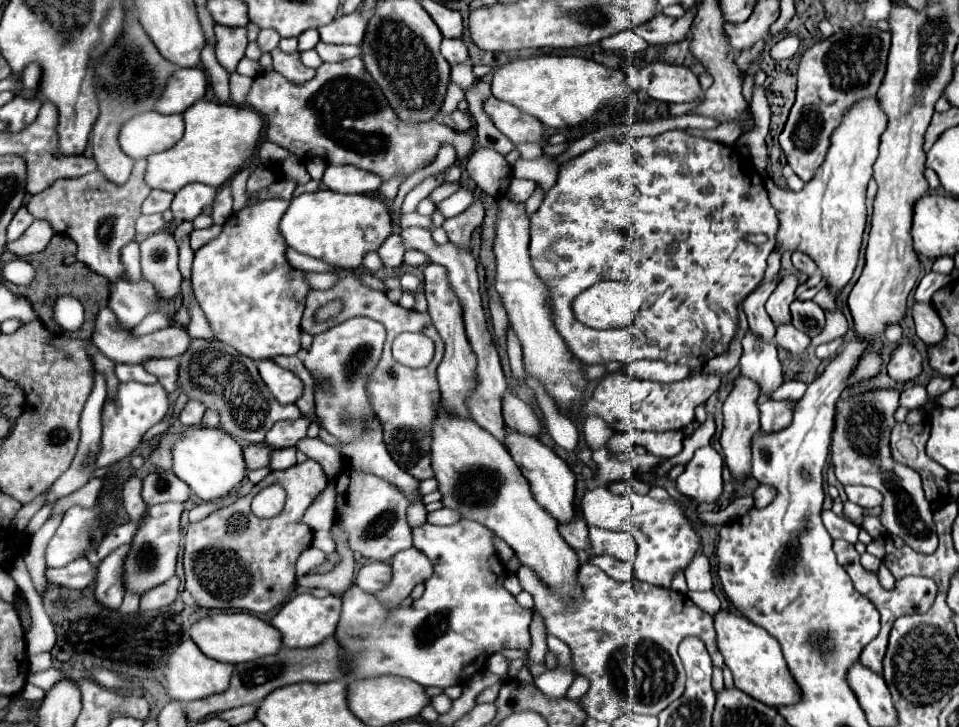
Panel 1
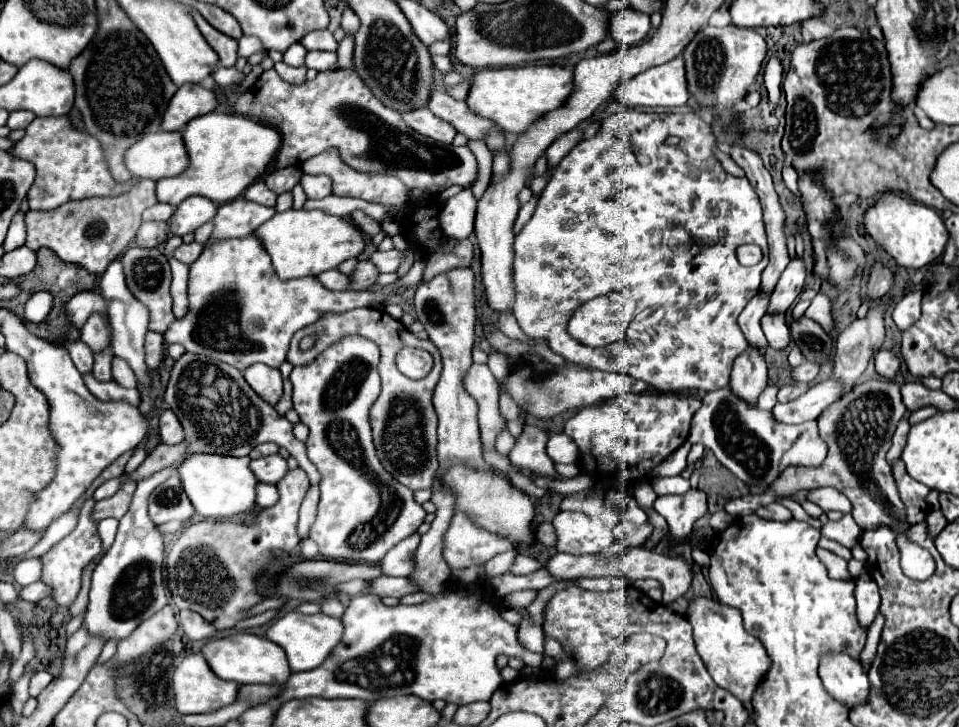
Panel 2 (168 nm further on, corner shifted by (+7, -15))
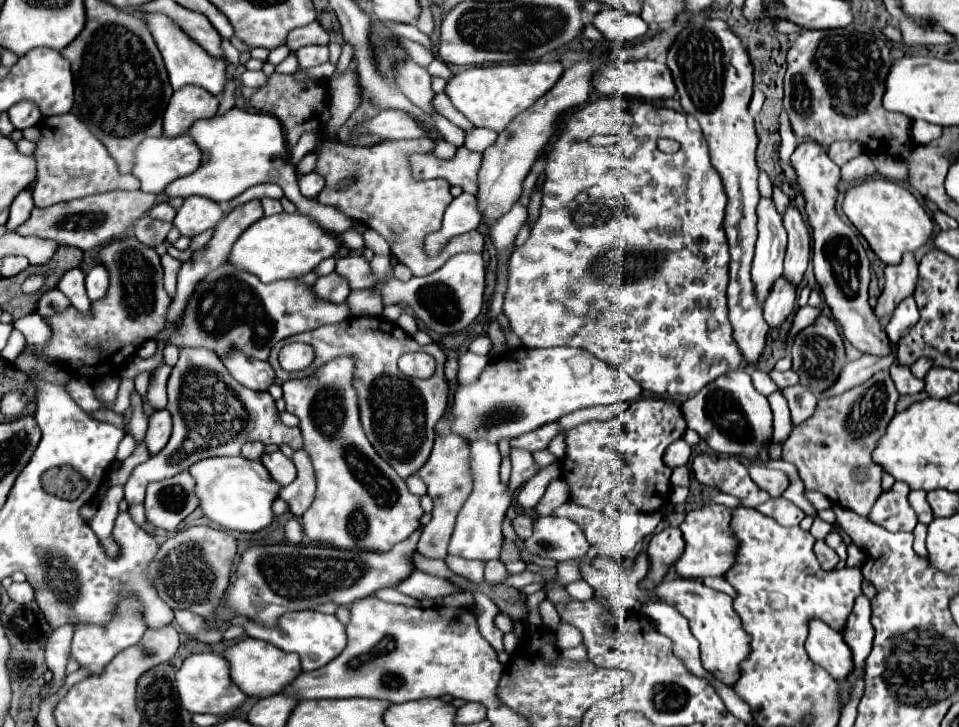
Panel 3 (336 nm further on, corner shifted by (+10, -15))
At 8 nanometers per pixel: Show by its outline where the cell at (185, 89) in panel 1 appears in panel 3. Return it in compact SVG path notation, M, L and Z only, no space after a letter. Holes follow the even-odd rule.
M186 85L170 97L164 113L164 135L178 137L188 131L188 127L206 117L214 117L218 111L218 99L206 89L196 85Z

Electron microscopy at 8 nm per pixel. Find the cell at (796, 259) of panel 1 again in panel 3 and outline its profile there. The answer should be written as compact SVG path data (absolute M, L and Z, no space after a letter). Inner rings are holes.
M773 186L773 201L775 202L777 211L783 216L788 204L789 198L781 191L780 188Z

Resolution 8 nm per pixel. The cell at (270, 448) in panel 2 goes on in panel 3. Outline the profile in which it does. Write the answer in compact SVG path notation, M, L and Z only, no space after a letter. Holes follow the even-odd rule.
M258 441L246 443L242 447L242 457L246 457L246 459L260 459L262 453L264 453L264 443L258 443Z

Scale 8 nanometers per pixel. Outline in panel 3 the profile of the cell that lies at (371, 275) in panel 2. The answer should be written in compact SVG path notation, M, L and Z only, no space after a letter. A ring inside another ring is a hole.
M330 273L326 277L320 277L314 283L314 293L320 295L322 299L330 299L332 303L346 301L350 291L352 291L350 283L342 275L338 275L338 273Z

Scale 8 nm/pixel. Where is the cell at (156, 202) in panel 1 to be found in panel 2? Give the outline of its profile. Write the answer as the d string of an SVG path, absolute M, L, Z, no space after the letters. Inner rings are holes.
M155 203L143 213L143 221L167 221L173 215L173 207L165 203Z

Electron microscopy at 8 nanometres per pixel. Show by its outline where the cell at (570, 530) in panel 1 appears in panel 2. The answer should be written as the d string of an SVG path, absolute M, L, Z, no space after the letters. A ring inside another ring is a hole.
M539 523L539 525L535 527L535 533L537 533L537 541L541 541L545 547L553 547L553 543L555 543L555 533L553 533L551 523Z

